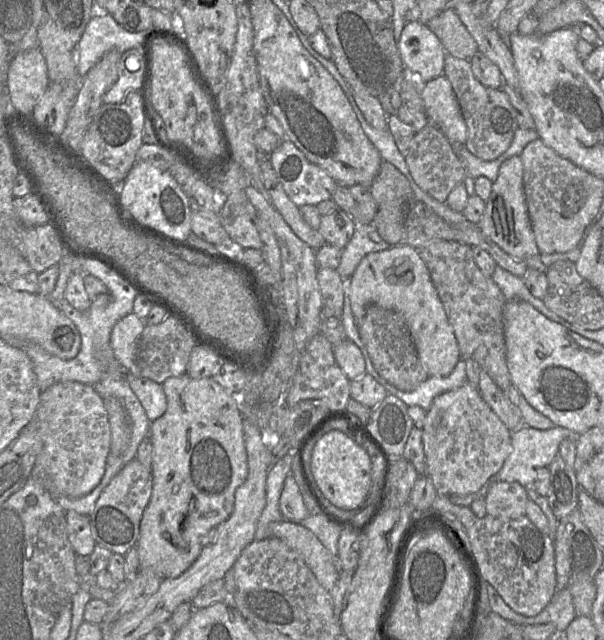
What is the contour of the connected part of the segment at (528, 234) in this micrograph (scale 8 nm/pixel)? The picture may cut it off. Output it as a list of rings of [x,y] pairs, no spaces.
[[[512,156],[501,164],[478,225],[485,236],[516,260],[540,254],[528,212],[520,156]]]

